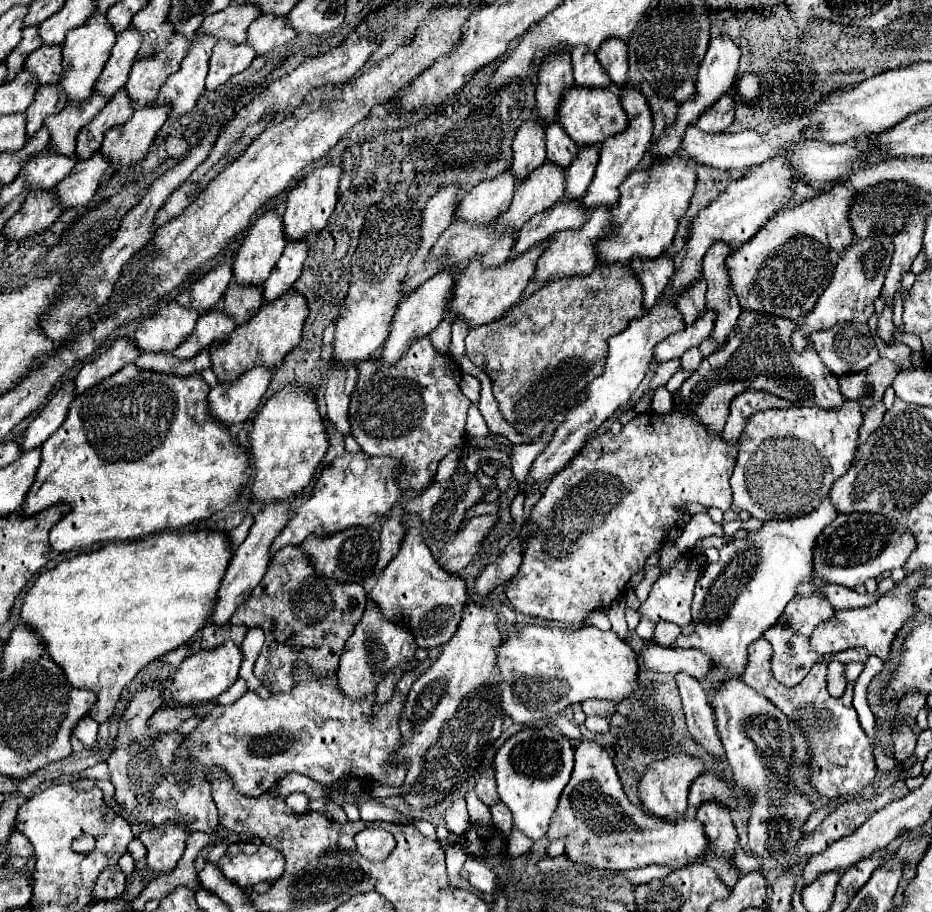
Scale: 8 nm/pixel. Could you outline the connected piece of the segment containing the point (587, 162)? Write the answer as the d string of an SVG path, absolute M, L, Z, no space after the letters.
M595 144L593 146L579 146L577 158L567 168L567 188L565 188L567 200L583 198L587 186L593 180L595 166L599 162L599 148L601 146L595 146Z

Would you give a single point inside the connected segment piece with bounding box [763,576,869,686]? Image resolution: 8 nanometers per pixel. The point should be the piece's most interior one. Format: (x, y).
(792, 657)

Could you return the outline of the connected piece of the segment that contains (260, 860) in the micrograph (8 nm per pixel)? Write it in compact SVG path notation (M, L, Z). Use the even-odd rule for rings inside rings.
M259 846L255 854L225 854L219 860L219 870L239 888L253 888L257 882L275 882L283 874L285 858L271 846Z

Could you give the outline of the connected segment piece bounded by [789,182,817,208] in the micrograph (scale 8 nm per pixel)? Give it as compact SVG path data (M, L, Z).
M799 182L799 184L795 186L795 196L793 196L793 200L789 202L789 206L793 208L793 206L801 204L803 200L809 200L809 198L811 198L815 192L817 192L817 188L813 188L813 186L805 184L805 182Z

